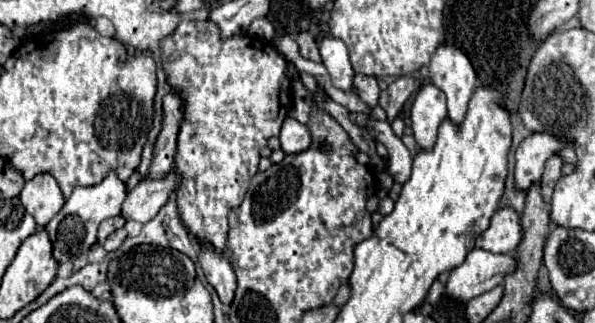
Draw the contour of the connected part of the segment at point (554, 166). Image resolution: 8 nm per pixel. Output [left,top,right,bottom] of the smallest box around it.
[541,155,563,203]

